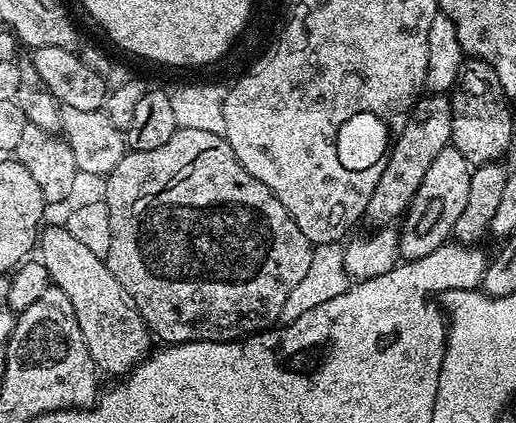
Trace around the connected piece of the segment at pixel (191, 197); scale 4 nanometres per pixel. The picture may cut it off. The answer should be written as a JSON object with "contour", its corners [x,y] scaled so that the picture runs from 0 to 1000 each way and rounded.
{"contour":[[[345,303],[339,317],[331,317],[326,336],[316,336],[300,355],[277,355],[275,359],[244,357],[234,381],[219,395],[203,435],[203,463],[200,480],[203,499],[211,506],[211,591],[207,622],[215,648],[231,667],[234,683],[242,688],[244,702],[254,712],[266,738],[281,754],[281,771],[298,797],[304,794],[322,816],[360,813],[372,804],[457,804],[473,799],[488,787],[519,780],[545,757],[548,714],[556,714],[556,695],[579,676],[587,648],[595,648],[603,629],[609,579],[572,534],[572,515],[556,506],[548,478],[502,430],[502,421],[486,421],[479,402],[455,374],[444,338],[436,333],[434,319],[409,307],[370,307],[368,303]]]}

